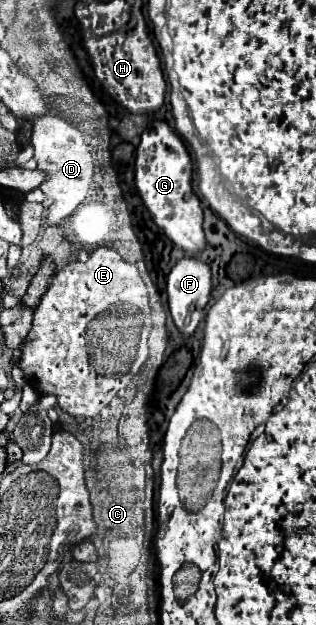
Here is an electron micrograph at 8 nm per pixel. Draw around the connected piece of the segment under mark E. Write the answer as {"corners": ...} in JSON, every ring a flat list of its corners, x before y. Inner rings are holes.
{"corners":[[103,246,97,248,87,262,71,262,53,276,35,310,33,327,22,344,23,353,18,365,25,370,29,385,41,394,55,394,61,410,71,416,97,416,109,406,117,392,127,388,129,380,133,380,133,374,115,378,113,374,95,374,95,370,91,370,91,354,87,354,87,322,99,318,99,314,111,310,111,306,149,310,149,298,137,268,125,262,113,248]]}

